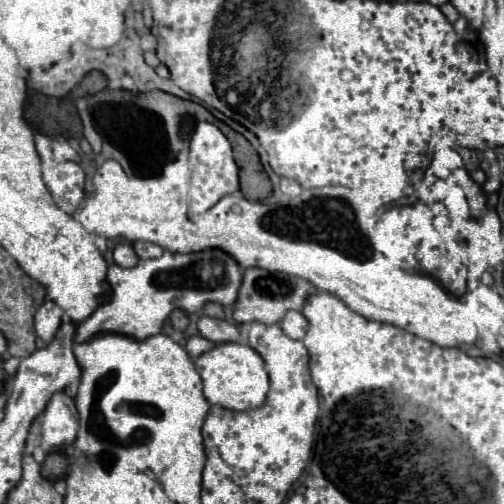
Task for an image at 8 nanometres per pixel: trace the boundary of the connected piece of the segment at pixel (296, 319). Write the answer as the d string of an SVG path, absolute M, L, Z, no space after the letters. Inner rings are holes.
M288 312L284 316L284 320L280 322L282 330L292 338L292 340L302 340L306 336L306 330L308 330L308 322L306 318L302 316L302 312Z

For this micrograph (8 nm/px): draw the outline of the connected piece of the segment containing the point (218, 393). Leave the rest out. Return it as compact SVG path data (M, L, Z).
M236 342L216 344L212 350L200 354L200 358L194 358L194 366L204 382L204 396L210 404L238 412L252 410L264 404L270 382L262 358L250 346Z

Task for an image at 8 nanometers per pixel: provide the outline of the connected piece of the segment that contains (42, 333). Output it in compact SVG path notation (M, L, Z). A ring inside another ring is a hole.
M46 300L34 314L34 330L44 342L52 342L62 320L64 320L64 314L60 306L56 306L56 302L52 300Z

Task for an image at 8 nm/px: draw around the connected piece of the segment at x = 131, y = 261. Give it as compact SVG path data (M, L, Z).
M118 244L118 246L114 248L114 262L116 262L118 266L122 266L122 268L132 268L132 266L136 266L138 256L136 256L136 252L132 250L130 244Z

